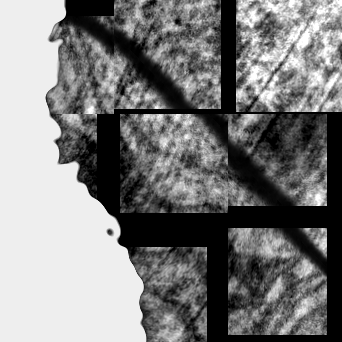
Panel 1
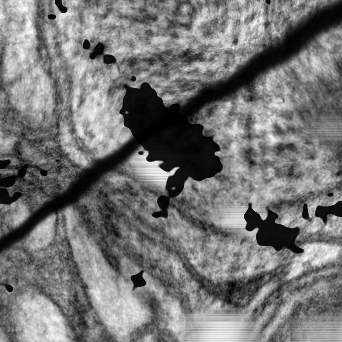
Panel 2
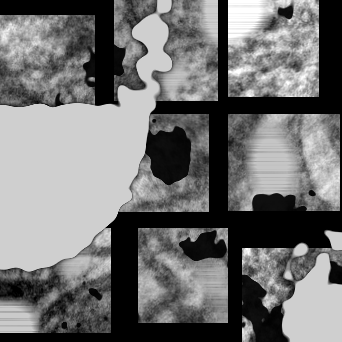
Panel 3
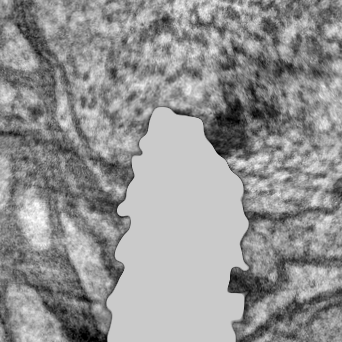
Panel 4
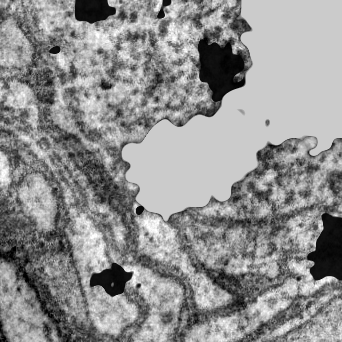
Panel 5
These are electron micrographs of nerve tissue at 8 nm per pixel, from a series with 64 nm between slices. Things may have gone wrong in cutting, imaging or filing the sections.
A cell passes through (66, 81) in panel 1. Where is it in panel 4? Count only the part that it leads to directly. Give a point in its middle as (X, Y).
(15, 53)

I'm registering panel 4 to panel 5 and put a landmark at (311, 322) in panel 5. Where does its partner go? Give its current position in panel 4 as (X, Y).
(307, 329)

